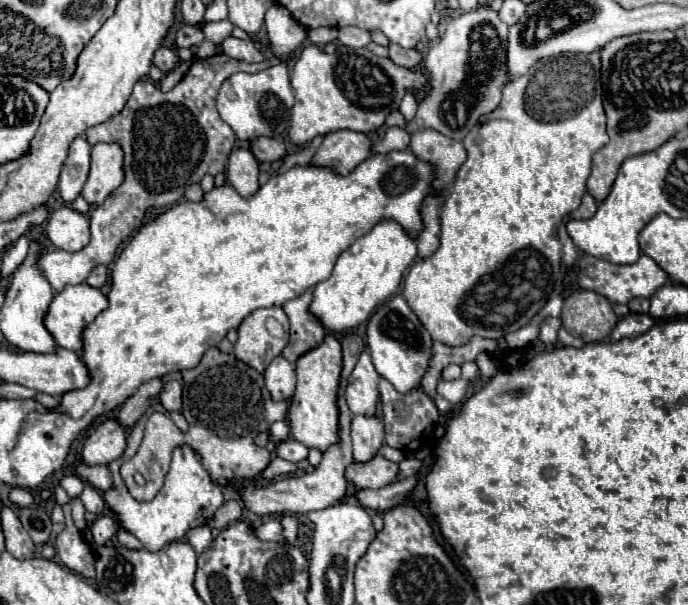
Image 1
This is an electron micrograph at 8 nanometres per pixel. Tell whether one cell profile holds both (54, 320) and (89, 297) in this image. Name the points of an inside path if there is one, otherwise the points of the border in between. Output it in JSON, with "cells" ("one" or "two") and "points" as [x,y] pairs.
{"cells":"one","points":[[68,319]]}

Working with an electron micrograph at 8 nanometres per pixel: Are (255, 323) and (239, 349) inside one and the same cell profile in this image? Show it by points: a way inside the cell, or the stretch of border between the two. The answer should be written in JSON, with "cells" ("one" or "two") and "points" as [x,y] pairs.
{"cells":"one","points":[[248,338]]}

